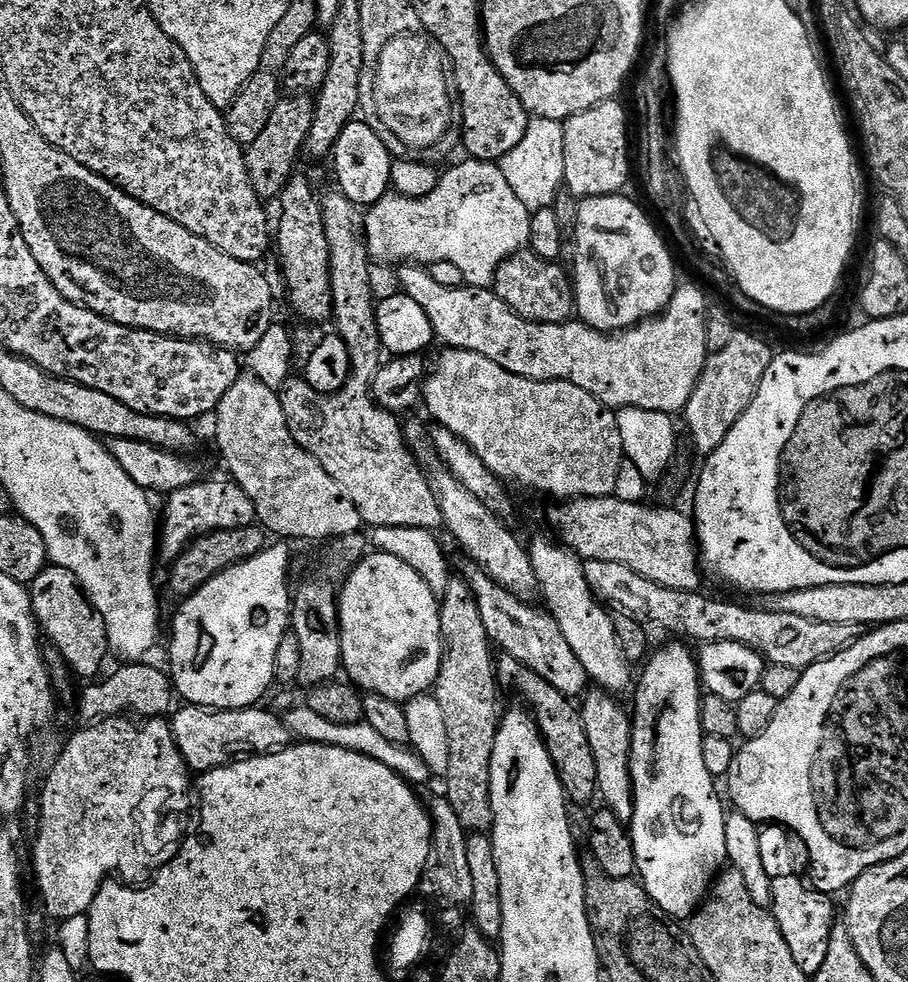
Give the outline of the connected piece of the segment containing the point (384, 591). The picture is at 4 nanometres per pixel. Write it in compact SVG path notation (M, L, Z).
M373 551L356 564L356 569L348 576L344 588L339 589L340 637L342 638L343 671L347 679L357 689L365 693L373 692L397 702L407 702L416 696L427 693L433 687L440 673L440 663L444 657L444 639L440 637L440 601L406 566L394 558L394 554Z

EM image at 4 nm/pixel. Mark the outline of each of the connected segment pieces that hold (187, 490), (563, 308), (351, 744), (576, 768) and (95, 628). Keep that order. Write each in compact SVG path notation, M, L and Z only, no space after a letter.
M231 478L225 480L201 479L167 497L168 505L162 512L162 523L158 528L158 552L168 562L177 560L185 548L207 532L221 532L257 523L254 502L247 497L242 486Z
M531 250L518 251L498 266L495 294L522 318L543 324L567 324L576 311L576 293L573 277L569 273L567 276L560 266L555 260L538 258Z
M307 706L292 708L288 713L283 713L282 719L288 730L289 737L306 744L325 744L326 746L338 746L342 750L354 750L354 754L362 754L366 758L374 758L374 762L382 762L382 766L390 766L390 770L408 781L413 786L421 786L428 779L433 779L433 772L428 769L428 764L419 754L412 751L411 747L394 742L386 742L374 726L365 724L343 724L342 722L330 722L327 718L310 710Z
M508 655L499 657L498 676L503 683L505 680L506 683L513 684L525 700L523 703L536 721L536 729L540 731L540 737L554 762L565 797L573 805L588 804L592 799L595 801L598 796L598 770L594 767L594 753L590 750L590 738L586 738L586 726L582 722L580 708L572 705L575 703L546 682L545 678L540 678L533 670L527 669Z
M49 566L42 574L38 574L38 578L32 580L30 595L32 615L36 617L39 631L46 637L47 643L48 640L52 643L49 645L54 651L64 659L69 673L76 678L79 676L99 677L105 671L103 670L104 659L109 659L110 656L108 627L102 614L98 614L94 605L84 597L78 578L74 578L70 570Z

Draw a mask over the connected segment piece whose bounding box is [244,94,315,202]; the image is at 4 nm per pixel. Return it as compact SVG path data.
M292 94L281 99L279 106L270 114L270 122L262 130L261 136L247 145L244 161L250 174L250 186L259 194L260 199L272 202L279 197L288 180L297 171L296 159L305 151L307 136L315 116L315 103L308 94Z

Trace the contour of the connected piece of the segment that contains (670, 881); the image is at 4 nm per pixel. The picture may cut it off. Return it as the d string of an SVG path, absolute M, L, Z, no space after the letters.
M672 642L665 648L660 648L647 657L643 665L644 673L639 673L638 683L635 685L636 692L636 713L631 713L632 722L632 749L630 750L630 770L632 771L632 801L634 802L634 814L630 831L632 833L632 845L636 855L636 870L639 883L643 884L646 894L658 905L668 916L677 922L684 922L691 917L692 913L704 903L715 879L720 875L728 859L726 850L726 809L724 804L716 797L717 781L706 770L706 761L702 758L702 742L704 741L704 727L700 717L700 706L702 703L702 685L700 682L700 666L697 657L687 648L689 645L684 642Z

